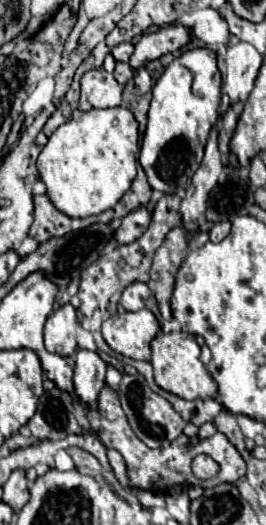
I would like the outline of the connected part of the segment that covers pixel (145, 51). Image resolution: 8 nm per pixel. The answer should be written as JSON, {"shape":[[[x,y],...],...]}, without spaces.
{"shape":[[[169,25],[165,29],[153,31],[153,33],[145,33],[139,43],[135,45],[135,51],[131,55],[129,65],[133,69],[143,67],[145,63],[159,59],[165,53],[173,53],[177,49],[181,49],[187,41],[189,41],[189,29],[183,25]]]}

